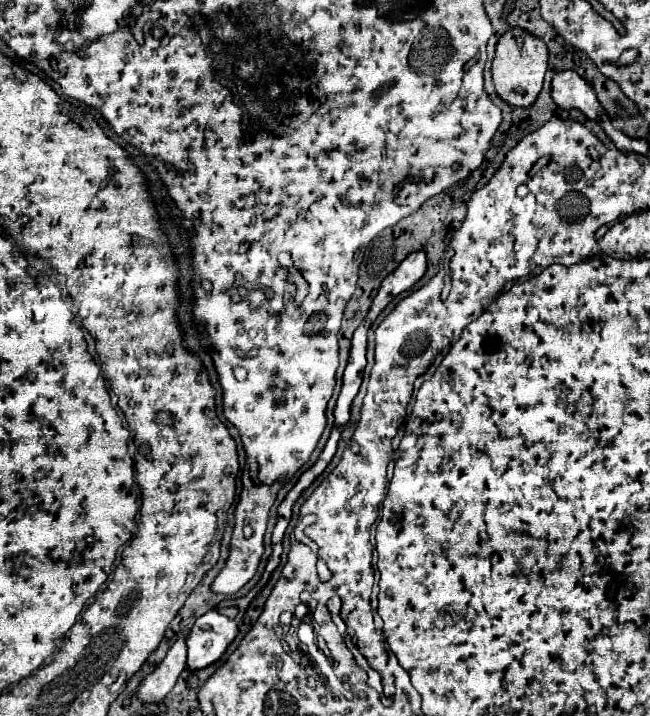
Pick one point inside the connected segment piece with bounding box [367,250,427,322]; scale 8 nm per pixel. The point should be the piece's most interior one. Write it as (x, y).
(408, 273)

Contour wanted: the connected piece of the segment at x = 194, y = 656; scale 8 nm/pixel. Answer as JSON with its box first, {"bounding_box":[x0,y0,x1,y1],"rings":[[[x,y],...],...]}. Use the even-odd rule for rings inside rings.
{"bounding_box":[187,610,239,670],"rings":[[[217,610],[199,616],[187,638],[187,666],[201,670],[219,660],[239,634],[239,624]]]}

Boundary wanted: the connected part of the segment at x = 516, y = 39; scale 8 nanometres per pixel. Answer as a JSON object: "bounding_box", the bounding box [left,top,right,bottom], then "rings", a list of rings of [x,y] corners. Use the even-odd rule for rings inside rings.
{"bounding_box":[493,28,549,106],"rings":[[[509,28],[497,42],[497,52],[493,60],[493,82],[497,94],[511,106],[529,106],[535,102],[543,86],[543,76],[547,72],[549,50],[543,40],[529,34],[523,28]]]}

